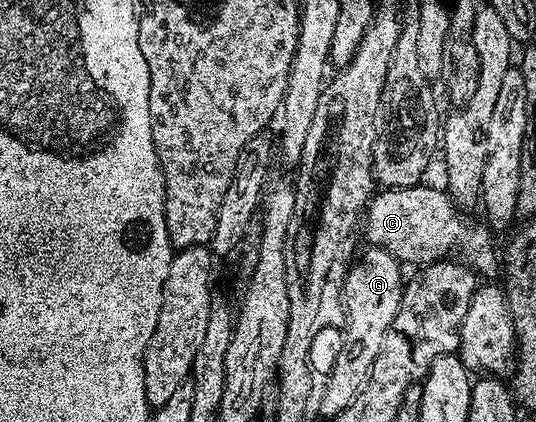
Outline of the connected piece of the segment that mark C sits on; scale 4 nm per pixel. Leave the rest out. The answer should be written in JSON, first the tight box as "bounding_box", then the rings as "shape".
{"bounding_box":[361,182,501,278],"shape":[[[420,182],[411,188],[389,188],[372,195],[365,215],[361,220],[362,235],[367,235],[367,244],[386,248],[390,256],[404,265],[436,264],[439,260],[458,258],[480,277],[491,278],[500,271],[501,256],[495,253],[492,229],[486,223],[470,220],[455,207],[451,197],[442,187],[426,188]]]}

